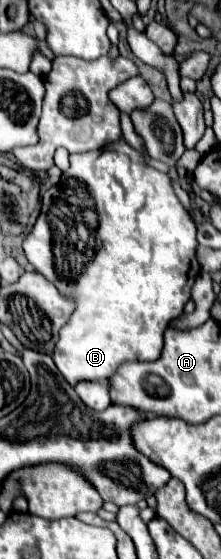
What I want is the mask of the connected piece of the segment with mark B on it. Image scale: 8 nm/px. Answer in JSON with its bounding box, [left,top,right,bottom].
[22,138,200,386]

